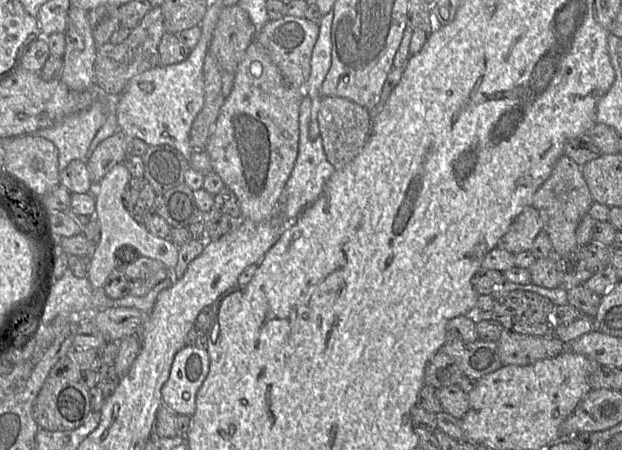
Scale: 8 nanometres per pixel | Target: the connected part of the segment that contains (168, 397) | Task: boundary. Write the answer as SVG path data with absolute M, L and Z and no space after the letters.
M185 345L176 353L169 377L162 386L162 404L169 406L177 415L193 416L196 410L196 394L209 372L209 366L207 349Z

